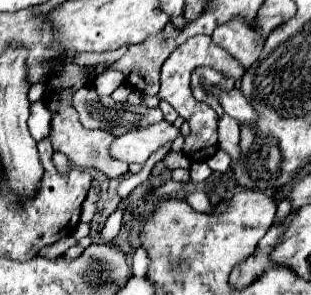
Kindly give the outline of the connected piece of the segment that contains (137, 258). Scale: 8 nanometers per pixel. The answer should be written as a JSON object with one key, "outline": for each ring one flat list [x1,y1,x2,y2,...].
{"outline":[[138,247,132,258,132,275,135,277,145,277,149,267,149,257,143,247]]}

